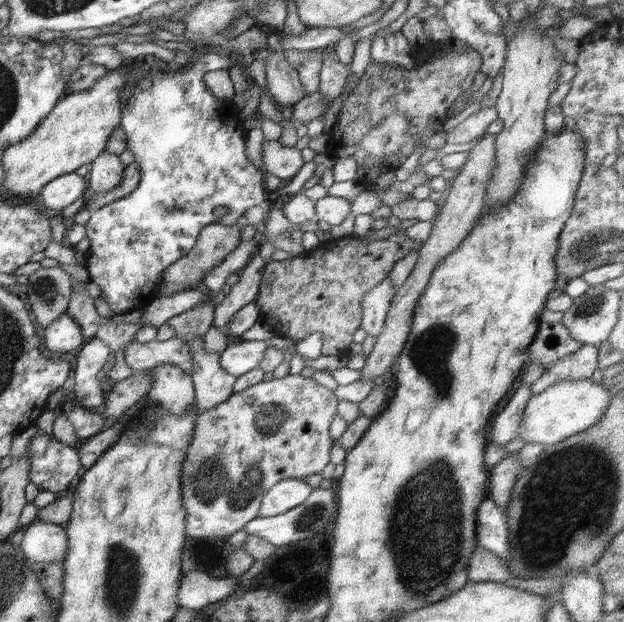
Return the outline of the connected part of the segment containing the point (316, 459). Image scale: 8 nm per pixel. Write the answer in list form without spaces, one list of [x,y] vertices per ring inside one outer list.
[[[288,374],[283,379],[274,378],[234,392],[224,403],[199,413],[181,470],[181,499],[187,510],[186,535],[231,536],[244,529],[249,521],[259,518],[262,497],[279,481],[321,474],[329,463],[335,443],[329,435],[329,425],[338,414],[337,409],[338,401],[333,391],[301,374]]]

